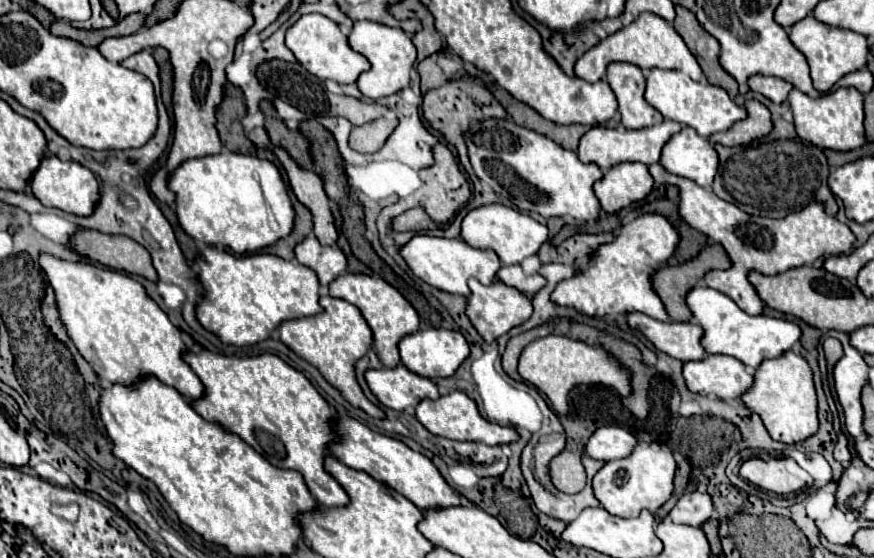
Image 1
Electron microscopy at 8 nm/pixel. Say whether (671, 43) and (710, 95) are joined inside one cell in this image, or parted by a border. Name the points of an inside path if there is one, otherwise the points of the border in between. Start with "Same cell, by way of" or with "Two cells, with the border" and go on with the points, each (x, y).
Two cells, with the border (643, 70), (652, 68), (681, 70), (696, 82), (705, 81)

